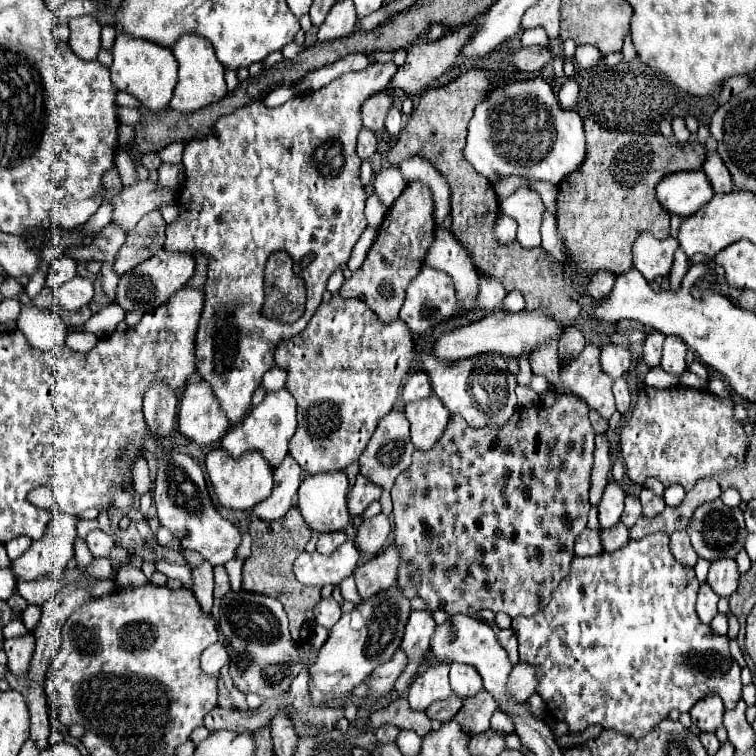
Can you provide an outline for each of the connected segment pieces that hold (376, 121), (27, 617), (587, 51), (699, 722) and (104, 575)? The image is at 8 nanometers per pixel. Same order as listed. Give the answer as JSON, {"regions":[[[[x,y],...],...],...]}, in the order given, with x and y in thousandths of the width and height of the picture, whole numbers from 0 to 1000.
{"regions":[[[[511,120],[492,126],[479,139],[479,163],[495,176],[508,173],[508,155],[511,155],[519,136],[521,136],[521,128]]],[[[37,800],[37,803],[32,806],[29,821],[32,821],[32,827],[34,827],[34,832],[37,832],[40,837],[48,832],[48,827],[50,827],[50,821],[53,821],[53,813],[56,813],[56,806],[53,806],[50,800]]],[[[780,60],[765,61],[759,74],[765,87],[770,91],[779,91],[787,87],[795,77],[790,63]]],[[[934,919],[913,938],[915,956],[926,967],[947,967],[955,959],[955,946],[958,946],[958,930],[950,919]]],[[[135,737],[135,739],[124,739],[124,745],[119,745],[119,750],[114,750],[114,755],[119,761],[124,761],[127,766],[146,766],[151,761],[148,755],[148,745],[143,737]]]]}

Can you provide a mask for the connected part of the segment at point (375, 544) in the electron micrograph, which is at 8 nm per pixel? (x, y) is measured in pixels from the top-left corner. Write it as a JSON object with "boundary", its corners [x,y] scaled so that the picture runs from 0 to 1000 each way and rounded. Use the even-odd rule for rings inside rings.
{"boundary":[[[503,679],[492,687],[481,687],[474,697],[471,721],[484,734],[497,734],[505,726],[505,721],[513,716],[516,702],[519,702],[516,687],[508,679]]]}

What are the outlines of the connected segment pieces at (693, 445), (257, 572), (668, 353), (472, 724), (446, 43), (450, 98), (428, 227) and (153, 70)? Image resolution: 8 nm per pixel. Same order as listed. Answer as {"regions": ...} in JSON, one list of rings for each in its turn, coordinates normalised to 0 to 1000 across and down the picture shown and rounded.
{"regions":[[[[849,507],[844,515],[844,530],[820,567],[820,599],[825,604],[828,628],[844,642],[852,642],[857,631],[865,631],[878,644],[902,642],[907,649],[913,649],[923,634],[960,626],[987,602],[984,562],[971,552],[971,541],[974,533],[968,525],[955,528],[939,517],[910,515],[902,509],[886,515],[865,515]]],[[[389,668],[378,679],[378,684],[368,689],[347,689],[333,687],[328,694],[328,705],[333,710],[333,734],[323,742],[323,763],[320,763],[320,779],[333,784],[349,784],[357,790],[365,790],[373,795],[381,819],[384,819],[384,840],[392,853],[402,851],[413,832],[415,832],[415,803],[423,795],[423,779],[421,776],[405,776],[389,766],[386,745],[389,739],[402,729],[402,721],[413,710],[410,694],[402,689],[397,673]]],[[[884,443],[878,451],[878,467],[876,467],[876,478],[873,485],[881,493],[892,493],[899,496],[902,491],[907,491],[907,456],[897,443]]],[[[635,914],[632,919],[614,925],[611,938],[601,946],[601,954],[611,962],[611,967],[624,975],[640,970],[646,964],[648,948],[661,940],[661,930],[646,914]]],[[[619,30],[614,36],[608,36],[606,41],[595,41],[590,44],[582,54],[577,57],[566,57],[566,54],[556,54],[556,57],[548,57],[540,70],[537,70],[537,83],[532,89],[526,89],[526,97],[521,99],[521,104],[516,107],[513,112],[513,120],[521,120],[521,118],[532,118],[537,120],[537,126],[548,128],[558,120],[563,120],[574,104],[579,104],[587,94],[595,91],[595,83],[601,83],[601,73],[606,73],[606,62],[611,62],[611,57],[616,57],[616,46],[622,46],[622,36],[627,36],[627,30]]],[[[622,91],[590,115],[566,118],[556,131],[550,149],[542,152],[537,171],[516,194],[516,216],[526,218],[532,210],[540,210],[545,205],[558,205],[569,216],[574,216],[577,224],[593,237],[598,250],[598,308],[622,332],[622,337],[627,337],[630,356],[640,364],[661,369],[669,385],[690,385],[698,411],[720,409],[738,427],[743,427],[746,435],[754,435],[767,417],[767,403],[751,396],[751,390],[746,388],[743,366],[733,364],[733,358],[728,356],[720,329],[693,329],[688,321],[661,324],[653,316],[651,300],[661,282],[656,255],[651,250],[651,242],[632,226],[627,226],[627,221],[611,208],[616,165],[627,142],[643,128],[643,120],[648,115],[651,112],[643,104],[640,91]]],[[[545,239],[511,282],[511,290],[500,306],[500,316],[489,327],[479,353],[468,358],[460,372],[455,372],[450,390],[455,396],[479,396],[505,425],[524,422],[534,401],[537,380],[548,369],[548,364],[553,364],[556,353],[561,351],[563,335],[574,321],[574,308],[577,292],[571,253],[563,242]]],[[[156,38],[151,62],[148,62],[151,83],[146,89],[146,104],[156,120],[177,126],[190,142],[201,147],[220,144],[228,120],[233,115],[233,97],[235,97],[235,81],[230,78],[228,67],[217,60],[209,60],[196,52],[177,52],[167,41]]]]}

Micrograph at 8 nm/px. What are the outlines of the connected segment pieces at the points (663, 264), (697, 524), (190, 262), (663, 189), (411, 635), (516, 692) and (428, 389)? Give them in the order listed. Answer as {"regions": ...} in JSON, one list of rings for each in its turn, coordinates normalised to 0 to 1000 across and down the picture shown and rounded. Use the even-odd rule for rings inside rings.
{"regions":[[[[849,308],[839,319],[839,353],[849,358],[857,372],[870,364],[886,364],[894,329],[897,319],[892,313],[873,319],[860,308]]],[[[952,660],[937,663],[931,668],[926,668],[918,681],[915,689],[910,694],[910,705],[915,713],[915,724],[923,731],[923,737],[934,739],[934,742],[947,742],[955,737],[974,737],[976,729],[984,726],[984,713],[987,713],[987,694],[984,694],[984,684],[981,676],[966,673],[960,671]]],[[[214,329],[209,337],[204,337],[201,343],[185,348],[180,356],[175,356],[172,361],[161,364],[159,374],[156,374],[156,388],[153,388],[153,401],[164,409],[164,411],[201,411],[209,403],[220,401],[220,396],[225,396],[225,390],[235,382],[241,382],[249,369],[257,364],[259,356],[259,345],[251,335],[235,335],[235,332],[222,332]]],[[[899,226],[876,237],[868,258],[876,274],[889,284],[913,287],[944,261],[944,253],[931,226]]],[[[545,808],[529,851],[529,858],[540,869],[534,888],[553,888],[561,880],[569,856],[569,835],[574,835],[574,829],[577,824],[566,808]]],[[[685,877],[669,903],[672,911],[672,922],[683,930],[693,930],[709,911],[709,890],[706,882],[701,882],[698,877]]],[[[553,491],[553,493],[542,496],[542,501],[537,504],[534,517],[532,517],[532,530],[537,536],[537,533],[545,533],[545,530],[563,528],[569,522],[571,522],[571,509],[569,509],[566,496],[561,491]]]]}

